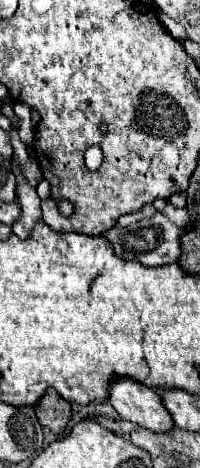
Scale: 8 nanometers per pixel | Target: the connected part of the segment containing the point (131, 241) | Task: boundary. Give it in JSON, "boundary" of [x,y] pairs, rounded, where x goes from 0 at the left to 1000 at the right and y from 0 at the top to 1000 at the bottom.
{"boundary":[[[780,453],[760,466],[720,466],[630,487],[570,483],[510,504],[560,521],[580,547],[610,547],[620,556],[690,556],[710,568],[830,568],[880,560],[900,547],[900,500],[910,487],[870,483],[810,453]]]}

